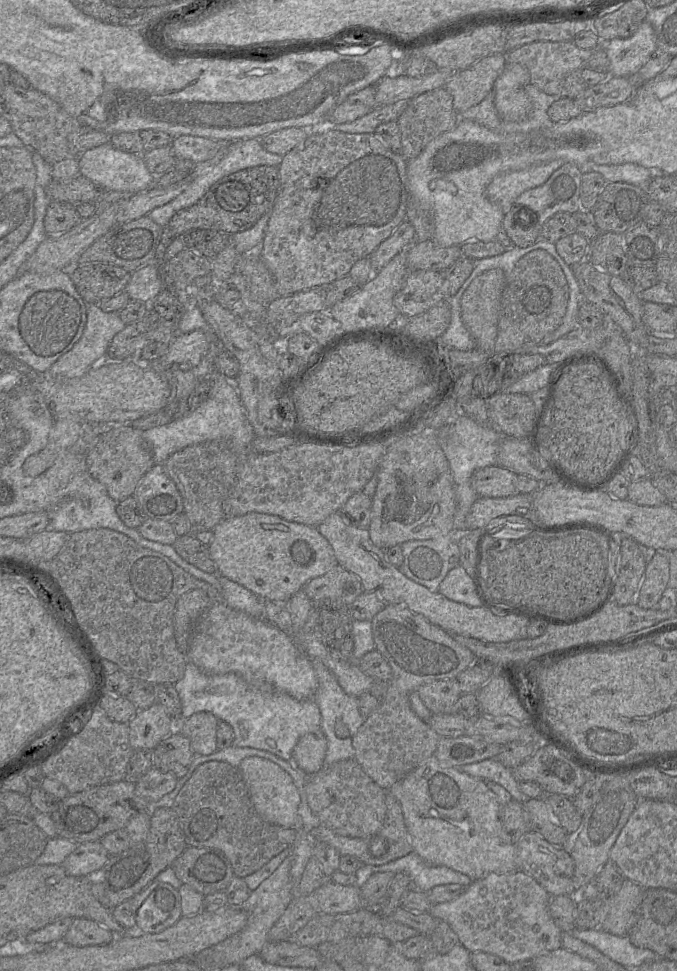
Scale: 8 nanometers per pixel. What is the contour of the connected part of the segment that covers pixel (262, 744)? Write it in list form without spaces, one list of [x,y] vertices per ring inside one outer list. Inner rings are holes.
[[[188,661],[183,677],[174,686],[182,703],[179,720],[196,712],[211,712],[233,728],[232,747],[264,750],[294,767],[293,750],[299,738],[321,729],[321,713],[314,699],[299,700],[283,692],[260,689],[236,673],[205,673]]]

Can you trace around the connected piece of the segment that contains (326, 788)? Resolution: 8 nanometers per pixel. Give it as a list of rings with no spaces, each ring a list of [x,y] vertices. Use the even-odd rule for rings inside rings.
[[[355,759],[324,766],[306,786],[308,805],[319,825],[348,837],[369,837],[382,827],[386,813],[386,790],[376,784]]]

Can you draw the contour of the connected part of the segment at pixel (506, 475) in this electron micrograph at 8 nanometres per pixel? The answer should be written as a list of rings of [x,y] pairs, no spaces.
[[[499,465],[479,469],[471,476],[472,489],[479,497],[506,498],[517,493],[517,474]]]

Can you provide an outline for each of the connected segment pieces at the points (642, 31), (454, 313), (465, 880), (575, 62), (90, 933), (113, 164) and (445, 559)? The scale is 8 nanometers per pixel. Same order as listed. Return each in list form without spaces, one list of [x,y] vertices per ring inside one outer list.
[[[649,21],[641,22],[628,38],[614,38],[605,44],[610,60],[609,74],[629,77],[637,72],[657,49],[657,37]]]
[[[467,279],[459,291],[450,299],[450,323],[445,333],[436,341],[438,346],[435,350],[440,351],[440,346],[462,351],[477,348],[473,337],[463,323],[461,314],[461,297],[473,280]]]
[[[414,850],[404,857],[377,866],[377,871],[371,871],[369,877],[378,872],[406,873],[410,880],[416,883],[419,891],[424,893],[439,885],[459,884],[467,887],[472,883],[467,875],[451,868],[425,863]]]
[[[537,41],[507,52],[508,63],[519,63],[530,73],[531,84],[543,92],[561,96],[562,85],[568,74],[581,70],[597,49],[581,49],[573,41]]]
[[[74,918],[63,941],[76,947],[101,946],[114,941],[115,934],[87,918]]]
[[[110,142],[86,150],[78,157],[78,162],[80,175],[95,182],[104,192],[135,194],[146,191],[154,185],[156,180],[156,177],[147,169],[141,155],[121,151]]]
[[[457,535],[411,540],[400,546],[403,556],[401,572],[432,592],[438,592],[448,572],[459,565]]]

